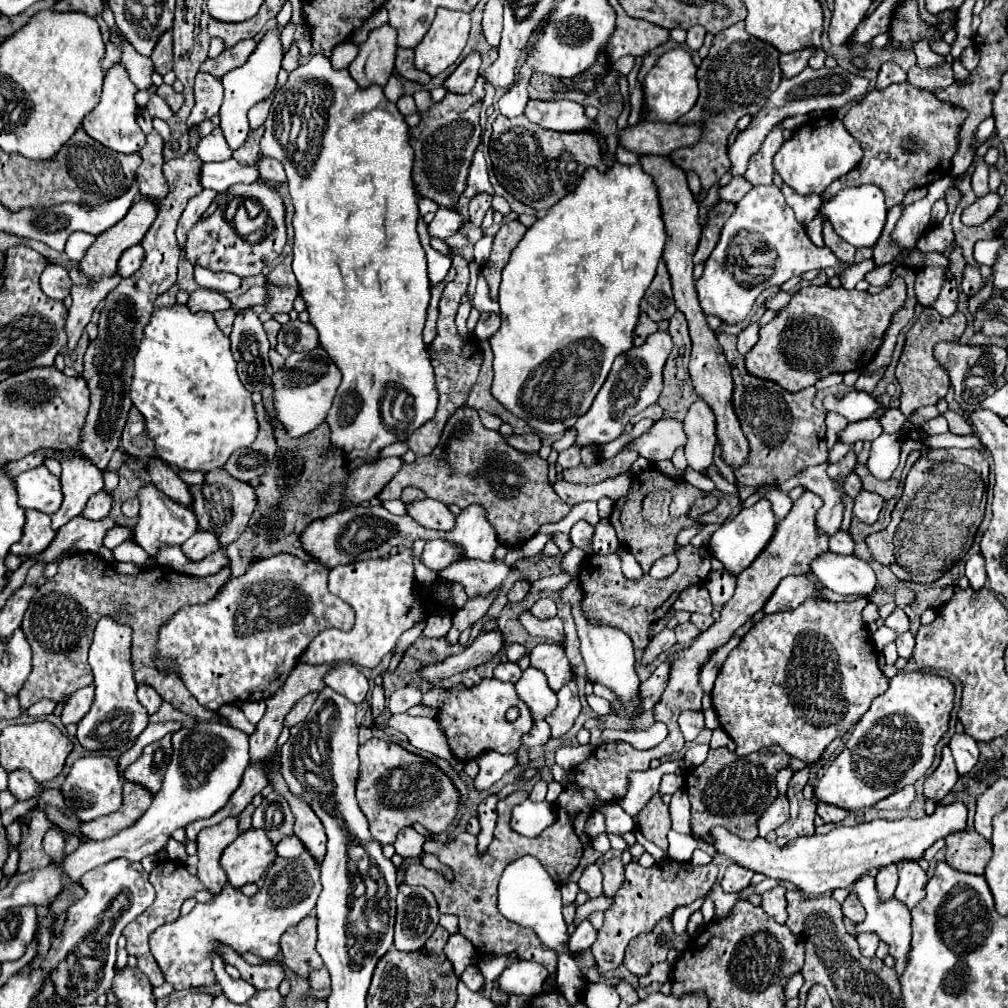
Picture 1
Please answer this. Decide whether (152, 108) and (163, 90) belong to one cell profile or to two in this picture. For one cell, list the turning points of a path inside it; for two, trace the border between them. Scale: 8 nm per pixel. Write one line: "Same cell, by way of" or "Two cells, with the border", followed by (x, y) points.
Two cells, with the border (157, 93), (161, 98), (163, 98), (163, 100), (165, 100), (165, 102), (167, 102), (167, 104), (171, 107), (171, 110), (173, 110), (174, 113)

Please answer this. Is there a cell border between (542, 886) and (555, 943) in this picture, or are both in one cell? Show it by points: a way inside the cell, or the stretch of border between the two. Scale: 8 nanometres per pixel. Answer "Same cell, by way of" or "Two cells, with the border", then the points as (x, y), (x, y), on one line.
Same cell, by way of (549, 915)

